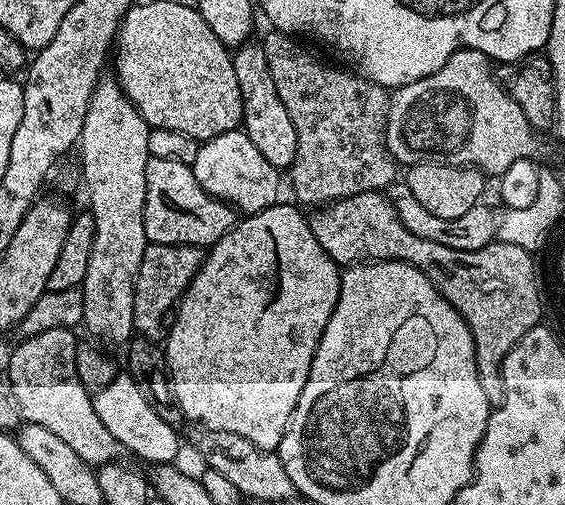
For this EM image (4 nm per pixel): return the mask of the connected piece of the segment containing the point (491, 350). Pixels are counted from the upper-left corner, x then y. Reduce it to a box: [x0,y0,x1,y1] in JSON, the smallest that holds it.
[308,191,543,408]

